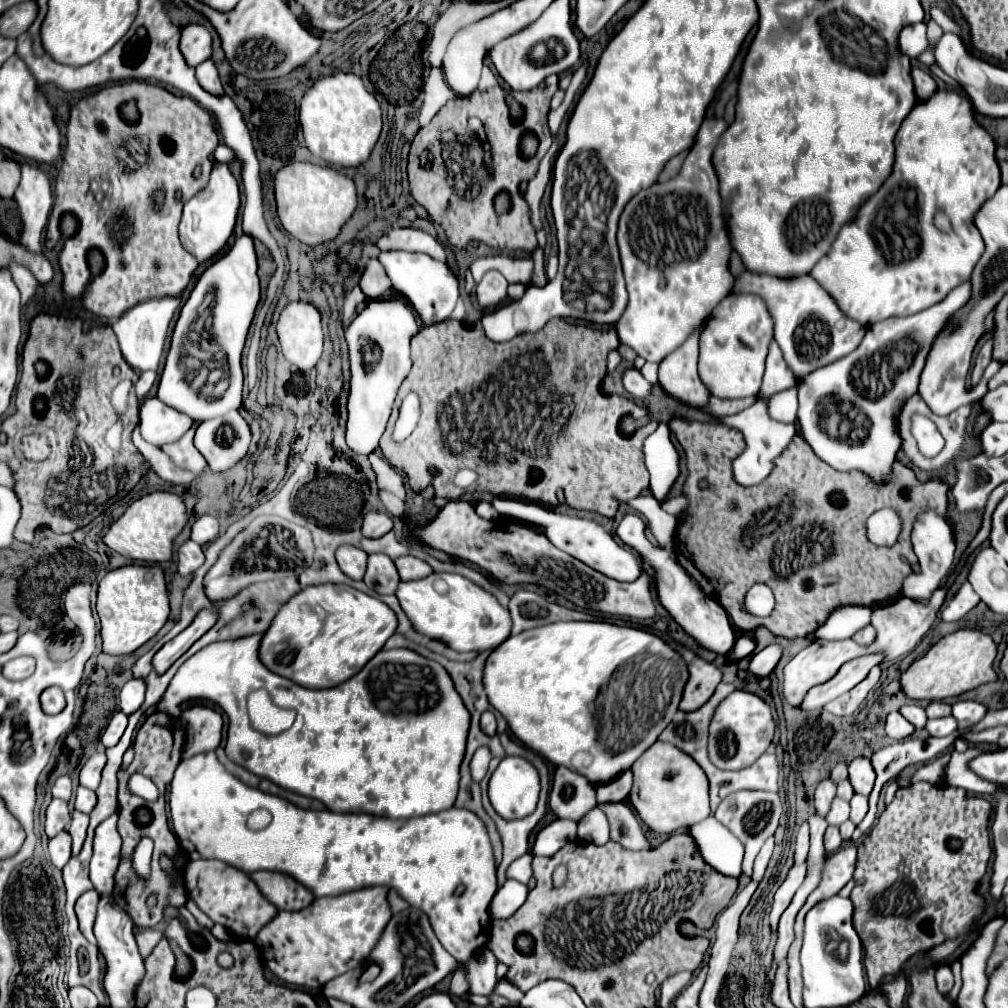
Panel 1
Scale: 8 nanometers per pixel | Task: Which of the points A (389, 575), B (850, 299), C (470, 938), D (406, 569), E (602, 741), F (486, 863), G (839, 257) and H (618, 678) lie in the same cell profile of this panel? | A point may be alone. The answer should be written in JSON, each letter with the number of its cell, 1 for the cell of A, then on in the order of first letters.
{"A":1,"B":2,"C":3,"D":4,"E":5,"F":3,"G":2,"H":5}

